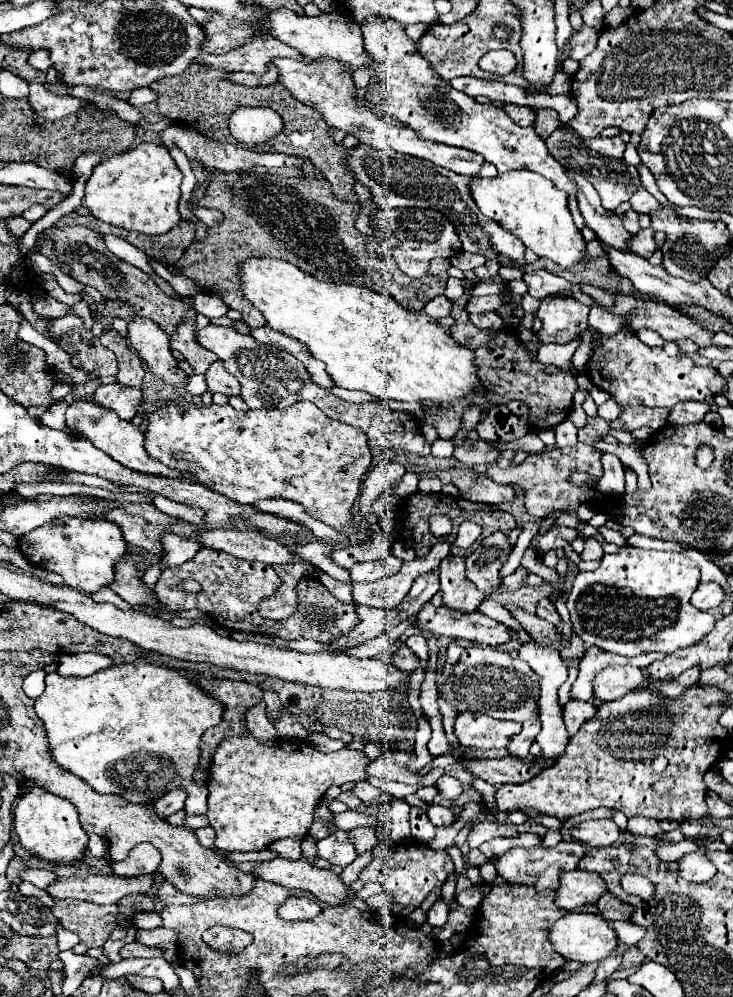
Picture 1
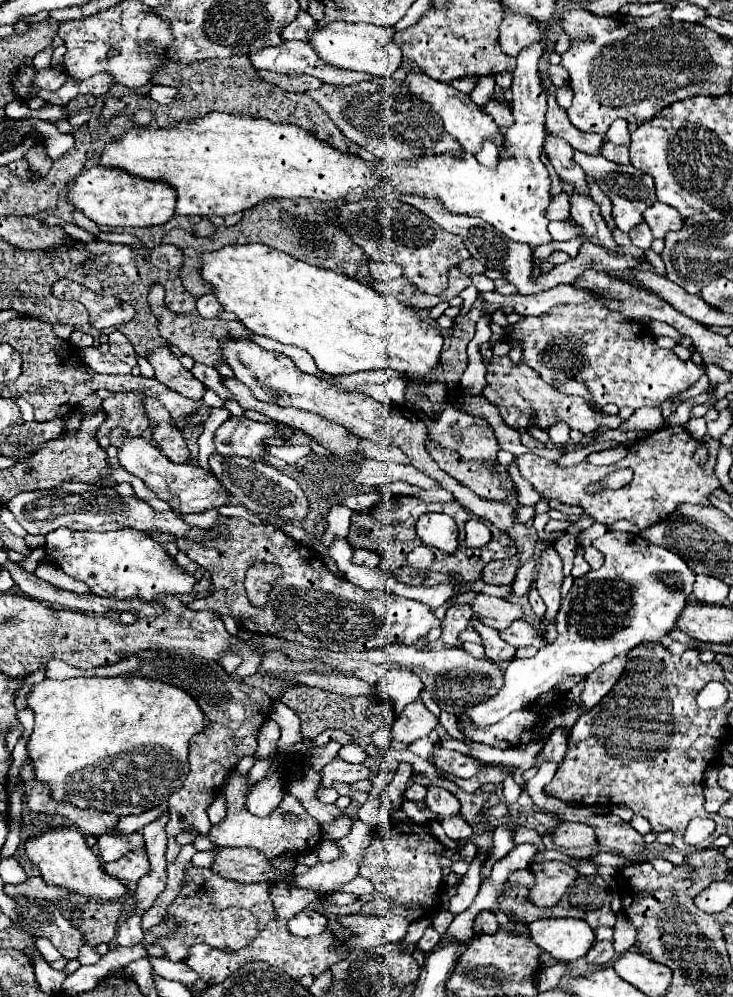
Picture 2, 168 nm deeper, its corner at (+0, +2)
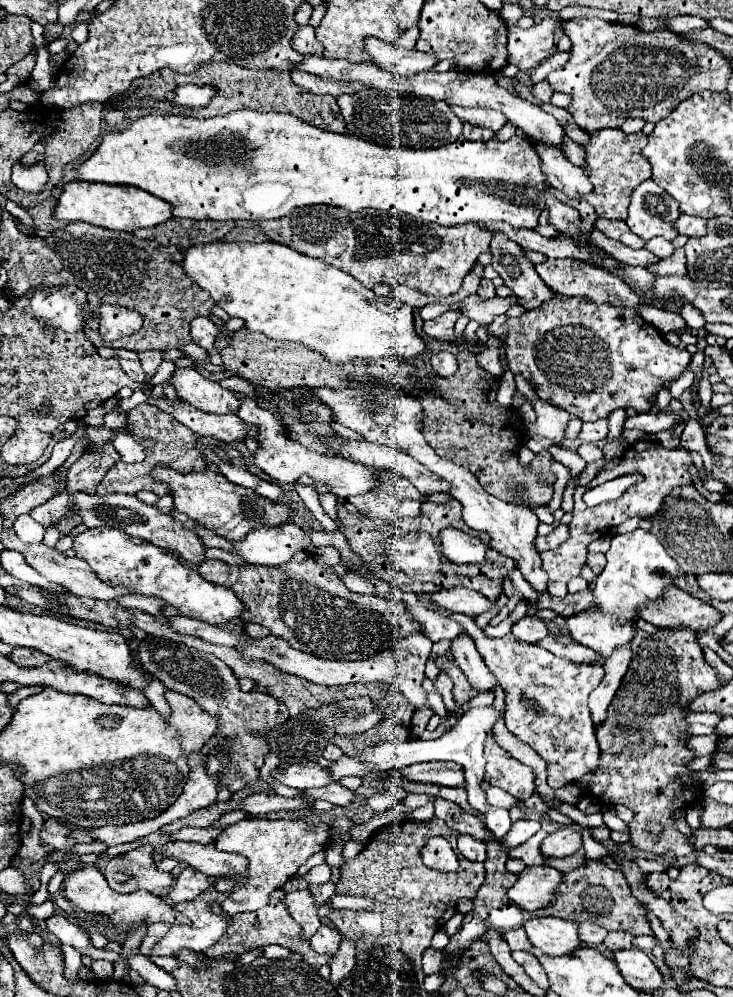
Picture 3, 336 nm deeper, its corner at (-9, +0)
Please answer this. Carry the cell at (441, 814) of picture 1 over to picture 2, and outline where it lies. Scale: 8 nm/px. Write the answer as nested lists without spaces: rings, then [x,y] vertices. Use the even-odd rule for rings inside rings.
[[[460,815],[442,819],[442,829],[444,829],[446,835],[448,835],[450,839],[454,839],[454,841],[466,841],[466,839],[472,835],[472,827],[470,827]]]

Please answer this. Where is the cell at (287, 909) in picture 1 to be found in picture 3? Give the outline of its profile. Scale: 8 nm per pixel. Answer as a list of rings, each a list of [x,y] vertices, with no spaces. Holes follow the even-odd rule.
[[[321,925],[317,933],[309,939],[311,949],[317,953],[337,953],[339,943],[341,943],[339,931],[335,931],[335,927],[329,927],[329,925]]]

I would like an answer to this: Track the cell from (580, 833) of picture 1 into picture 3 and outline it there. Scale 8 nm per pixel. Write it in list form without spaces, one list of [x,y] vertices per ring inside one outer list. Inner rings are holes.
[[[563,827],[549,833],[541,843],[541,853],[547,857],[569,857],[577,853],[583,845],[581,833],[573,827]]]

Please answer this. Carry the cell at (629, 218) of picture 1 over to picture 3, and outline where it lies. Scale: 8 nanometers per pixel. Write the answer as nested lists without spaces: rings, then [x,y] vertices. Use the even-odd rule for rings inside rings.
[[[655,237],[655,239],[649,239],[647,243],[645,243],[645,247],[653,253],[653,255],[657,255],[659,259],[663,259],[663,257],[669,257],[675,249],[673,249],[673,245],[667,241],[667,239],[659,239],[659,237]]]

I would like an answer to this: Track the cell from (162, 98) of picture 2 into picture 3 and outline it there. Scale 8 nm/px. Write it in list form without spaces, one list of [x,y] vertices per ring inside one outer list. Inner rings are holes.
[[[183,85],[175,87],[175,105],[187,105],[187,107],[203,107],[211,101],[215,95],[213,87],[199,87],[199,85]]]

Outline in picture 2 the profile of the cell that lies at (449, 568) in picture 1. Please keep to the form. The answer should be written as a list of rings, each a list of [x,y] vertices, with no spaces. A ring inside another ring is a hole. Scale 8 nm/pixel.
[[[454,605],[448,609],[444,617],[444,631],[442,631],[442,641],[446,647],[462,647],[460,641],[460,631],[468,627],[468,621],[472,617],[472,611],[468,609],[470,605]]]

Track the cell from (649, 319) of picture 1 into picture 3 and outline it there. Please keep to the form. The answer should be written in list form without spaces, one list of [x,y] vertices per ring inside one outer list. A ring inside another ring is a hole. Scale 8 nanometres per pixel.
[[[469,295],[461,301],[461,313],[473,321],[477,321],[479,325],[487,325],[493,323],[495,317],[505,315],[509,307],[519,305],[519,299],[515,295],[511,297],[493,297],[493,299],[481,299],[479,295]]]

